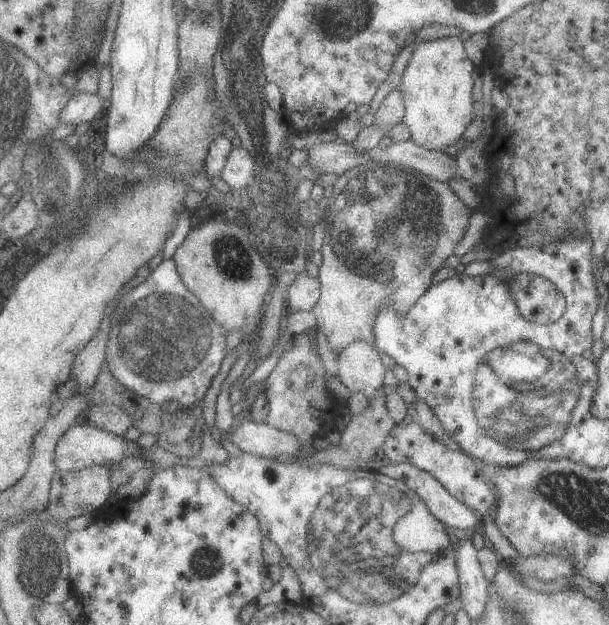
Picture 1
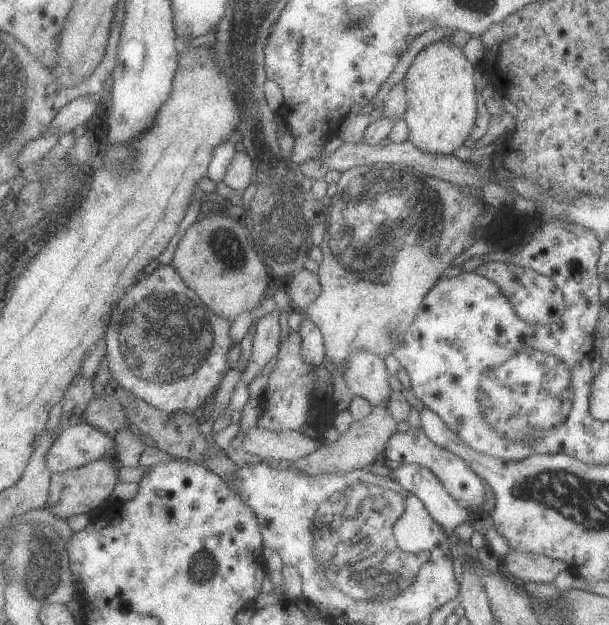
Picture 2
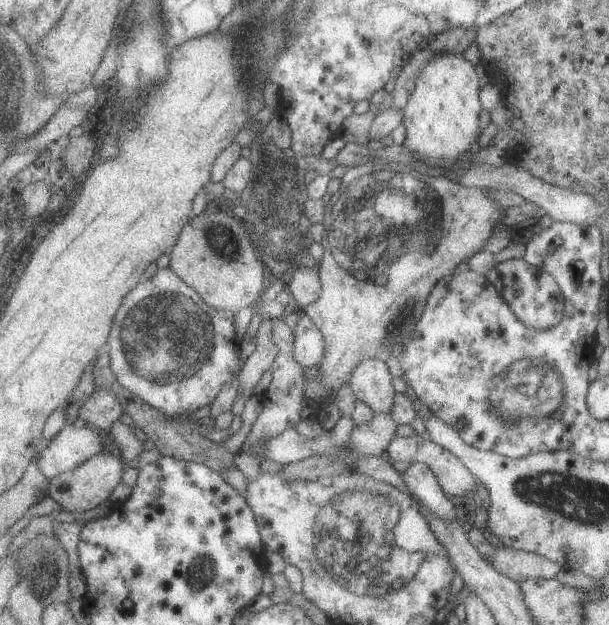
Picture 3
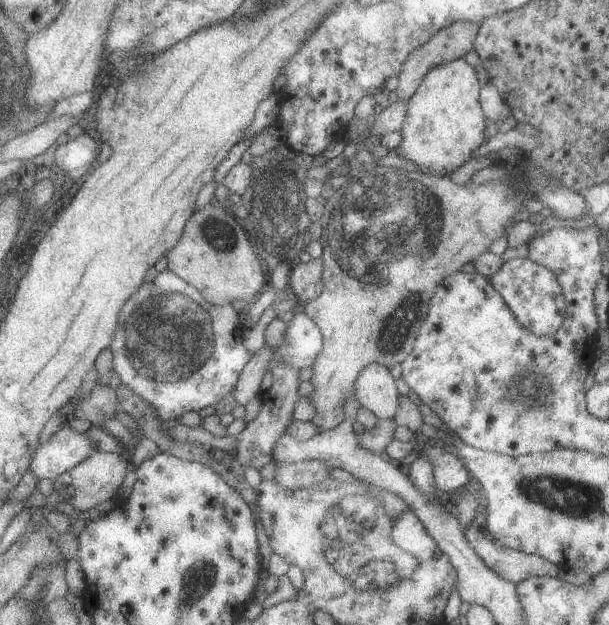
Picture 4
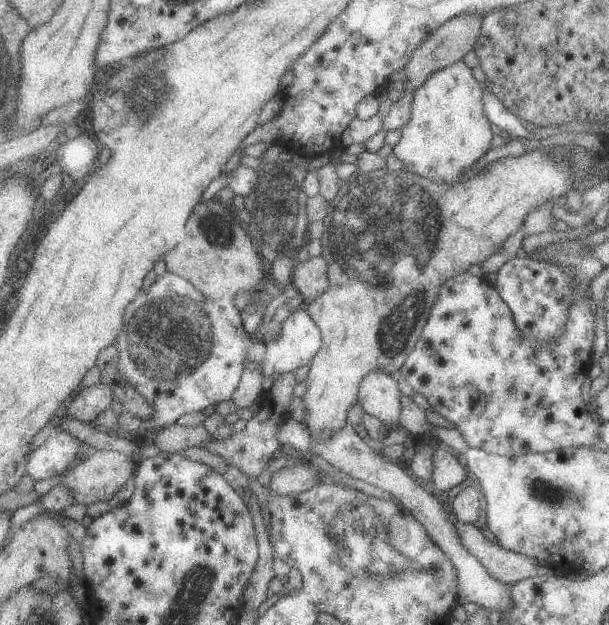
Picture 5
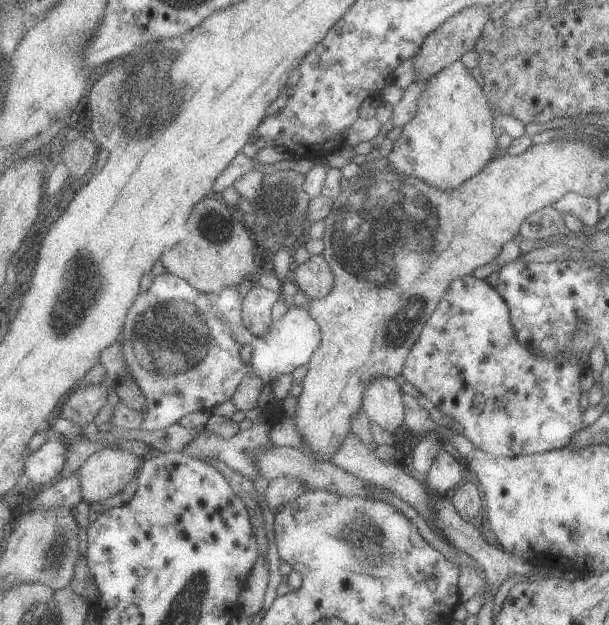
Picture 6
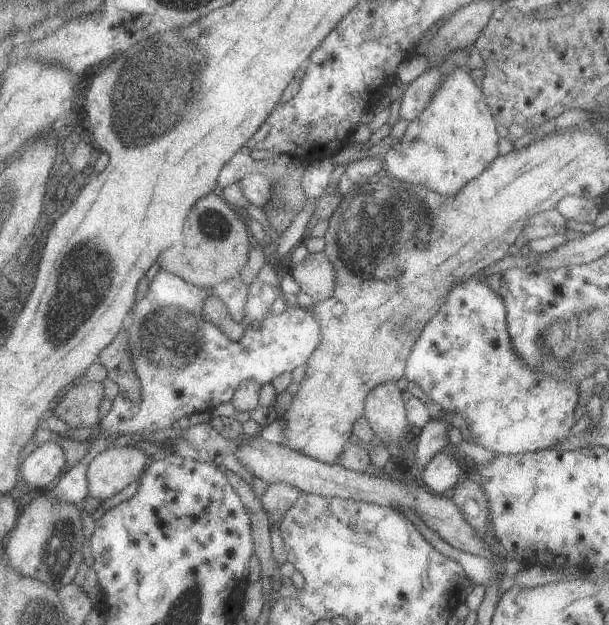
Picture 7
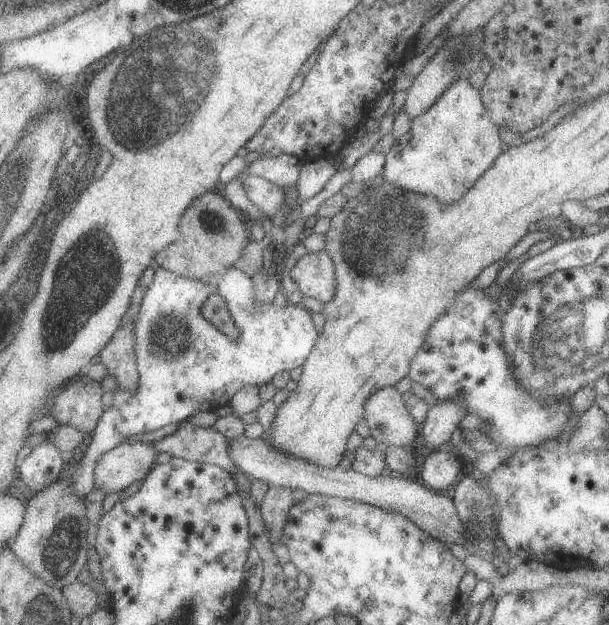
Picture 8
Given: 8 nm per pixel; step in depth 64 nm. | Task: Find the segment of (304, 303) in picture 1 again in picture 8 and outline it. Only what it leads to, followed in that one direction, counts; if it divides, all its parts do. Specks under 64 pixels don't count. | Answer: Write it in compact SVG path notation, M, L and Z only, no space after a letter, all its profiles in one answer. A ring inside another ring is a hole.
M326 249L303 255L290 271L290 276L304 296L315 298L322 304L331 302L337 294L336 266Z

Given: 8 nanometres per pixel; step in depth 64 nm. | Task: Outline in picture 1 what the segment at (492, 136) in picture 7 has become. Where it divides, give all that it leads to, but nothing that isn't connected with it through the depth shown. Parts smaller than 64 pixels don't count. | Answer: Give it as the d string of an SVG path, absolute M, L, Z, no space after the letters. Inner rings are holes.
M458 36L441 37L417 44L414 53L405 68L399 86L405 98L406 115L404 124L411 130L411 138L429 150L441 151L449 145L458 145L459 139L465 134L467 126L475 120L475 78L480 66L473 64L473 60L467 56L464 40Z

